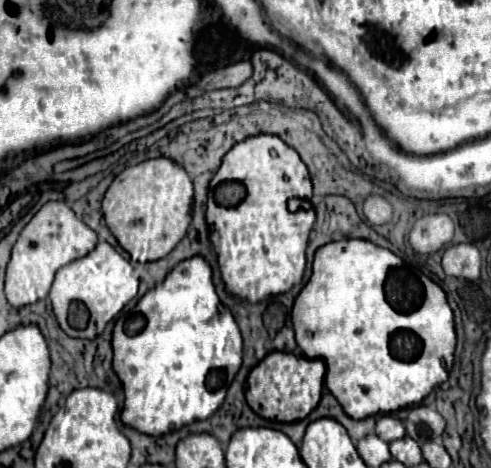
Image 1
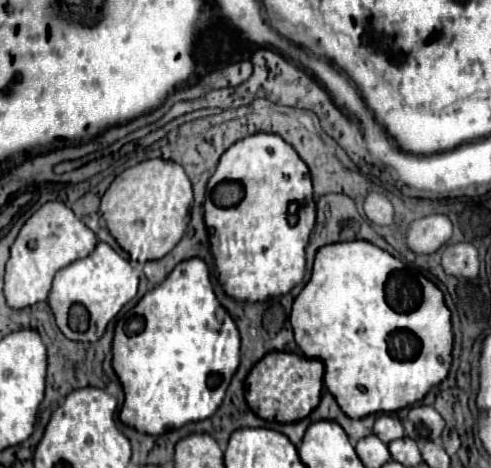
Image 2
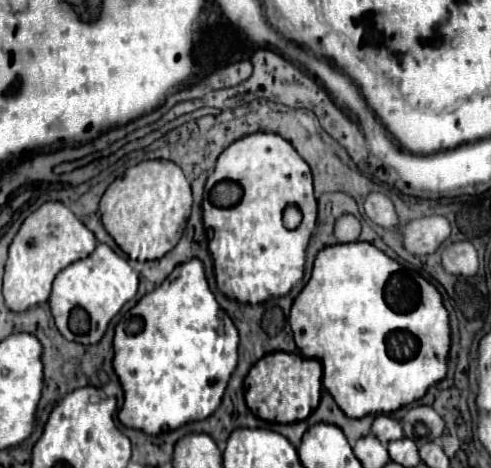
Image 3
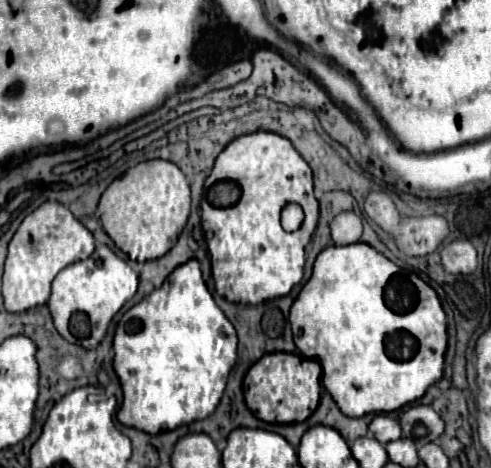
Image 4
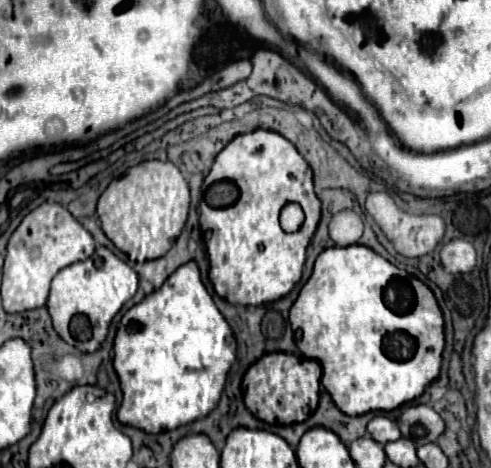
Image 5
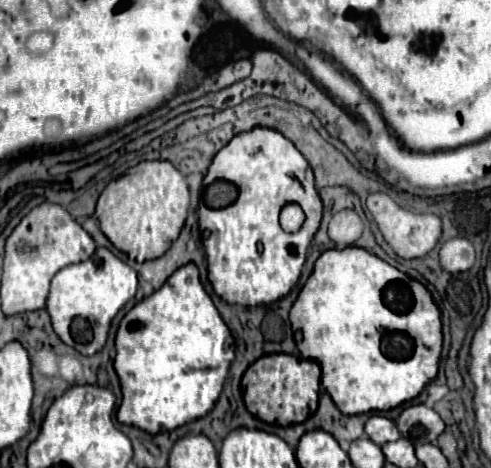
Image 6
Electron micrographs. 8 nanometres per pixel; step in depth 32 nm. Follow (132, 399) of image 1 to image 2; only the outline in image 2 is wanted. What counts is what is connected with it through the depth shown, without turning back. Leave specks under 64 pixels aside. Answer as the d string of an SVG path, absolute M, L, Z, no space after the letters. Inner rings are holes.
M190 258L190 260L184 260L180 262L164 280L164 286L158 284L154 290L146 292L142 296L142 300L128 312L124 314L118 322L116 322L116 328L114 328L114 342L112 342L112 348L114 348L114 360L112 360L112 366L114 366L114 372L118 374L120 382L122 382L122 388L124 388L124 406L120 410L120 422L130 426L130 428L136 428L138 432L144 432L144 434L150 434L150 436L160 436L168 430L176 430L176 428L182 428L184 424L188 422L196 422L196 420L206 420L210 418L216 408L222 404L222 398L226 394L226 388L228 388L228 382L232 380L234 372L238 370L240 366L240 334L238 334L238 328L232 320L232 316L228 314L228 310L218 302L216 294L214 294L214 288L212 288L212 282L210 282L210 270L206 266L206 262L202 258Z

